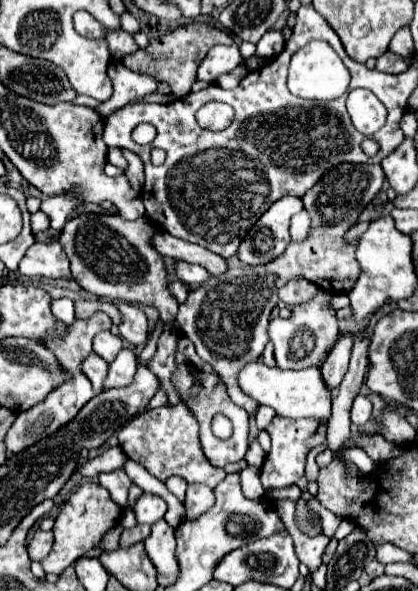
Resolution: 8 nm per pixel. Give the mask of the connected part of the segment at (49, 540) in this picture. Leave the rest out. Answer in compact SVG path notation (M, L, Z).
M38 530L32 540L28 542L28 552L30 552L30 558L34 562L40 562L42 558L46 558L52 550L52 544L54 544L54 534L52 532L42 532Z

